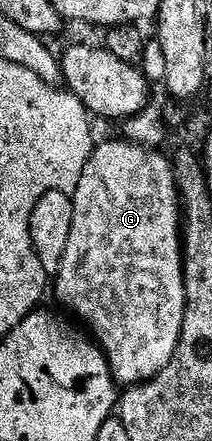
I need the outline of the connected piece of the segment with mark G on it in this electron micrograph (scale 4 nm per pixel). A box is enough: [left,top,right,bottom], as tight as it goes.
[53,139,187,386]

